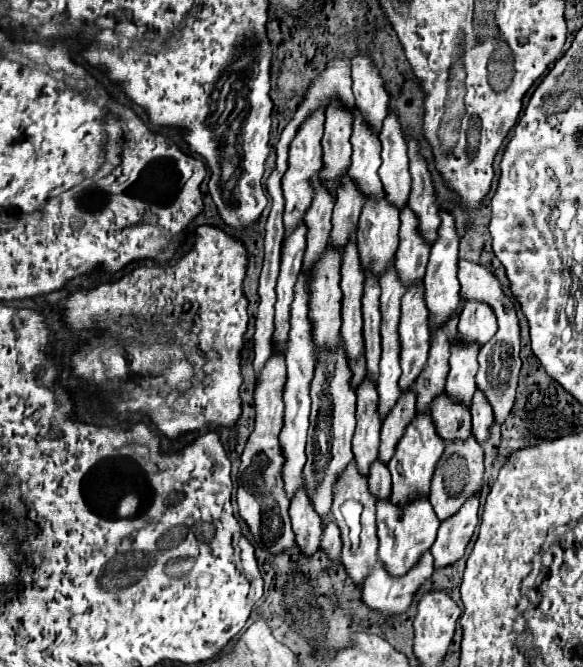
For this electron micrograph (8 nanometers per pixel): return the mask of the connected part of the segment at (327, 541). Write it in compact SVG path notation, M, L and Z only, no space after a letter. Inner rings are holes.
M327 523L327 527L323 529L321 551L327 553L327 557L331 561L337 561L339 559L339 553L341 553L341 537L339 537L339 527L335 523Z

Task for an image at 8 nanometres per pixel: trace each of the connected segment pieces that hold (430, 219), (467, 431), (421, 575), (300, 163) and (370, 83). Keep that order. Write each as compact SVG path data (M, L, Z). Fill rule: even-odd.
M409 139L409 159L411 159L411 177L413 177L409 207L413 207L413 213L417 213L419 233L427 239L427 245L433 245L433 241L437 241L437 229L441 225L441 217L435 205L435 189L431 175L427 171L427 163L417 151L419 151L417 141Z
M445 393L437 397L431 405L431 421L437 429L437 435L449 443L449 441L465 441L465 437L471 435L471 417L469 409L465 409L461 403L449 399Z
M427 551L419 563L403 577L391 577L381 563L375 565L371 575L365 579L361 601L369 605L369 609L379 611L387 617L401 615L409 611L415 593L433 573L433 557Z
M319 109L317 113L313 113L311 119L307 119L297 137L293 139L291 143L291 149L289 149L289 169L283 177L283 197L285 197L285 233L289 233L289 229L293 229L293 225L297 225L297 221L303 221L305 217L305 211L309 209L311 201L313 201L313 183L311 183L311 177L319 173L319 169L323 167L323 161L321 161L321 139L323 139L323 121L325 121L325 113Z
M355 57L351 63L353 93L357 99L357 109L379 135L383 119L387 117L387 93L383 89L383 79L369 57Z

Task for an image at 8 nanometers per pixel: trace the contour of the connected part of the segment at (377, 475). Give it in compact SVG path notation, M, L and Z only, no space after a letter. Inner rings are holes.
M375 461L369 473L369 493L377 497L377 501L389 499L391 493L391 481L389 481L389 469L381 461Z

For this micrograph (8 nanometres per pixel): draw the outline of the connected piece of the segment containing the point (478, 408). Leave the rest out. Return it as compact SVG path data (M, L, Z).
M477 391L473 397L471 417L473 417L473 435L477 437L477 443L483 445L489 437L489 427L493 425L493 411L481 391Z

